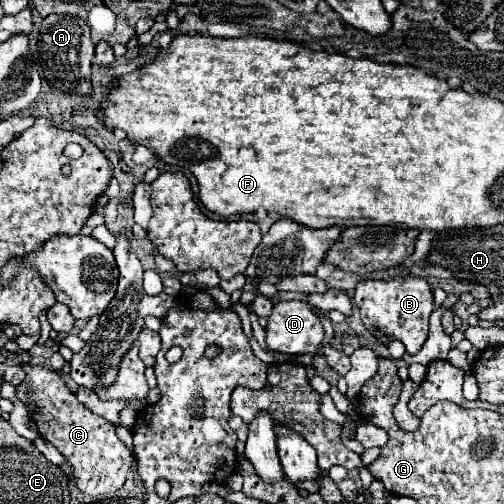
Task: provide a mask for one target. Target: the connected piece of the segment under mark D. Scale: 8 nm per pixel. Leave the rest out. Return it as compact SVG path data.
M304 301L278 303L266 325L268 349L288 355L314 355L324 339L320 315Z

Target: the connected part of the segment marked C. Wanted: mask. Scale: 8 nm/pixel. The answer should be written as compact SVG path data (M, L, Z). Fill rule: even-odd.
M28 365L24 371L26 379L16 387L16 399L26 405L40 437L52 443L66 457L66 465L72 467L70 481L84 495L100 497L116 493L124 485L126 475L134 465L134 455L116 435L116 425L86 409L64 385L64 379L56 371L40 365Z

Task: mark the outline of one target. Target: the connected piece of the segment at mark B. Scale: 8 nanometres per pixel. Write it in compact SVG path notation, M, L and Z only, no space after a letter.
M394 277L388 281L360 281L354 289L354 303L360 309L362 321L366 329L378 337L378 341L386 343L398 339L406 345L408 353L416 353L422 349L428 337L428 317L434 311L434 297L432 287L424 277Z

